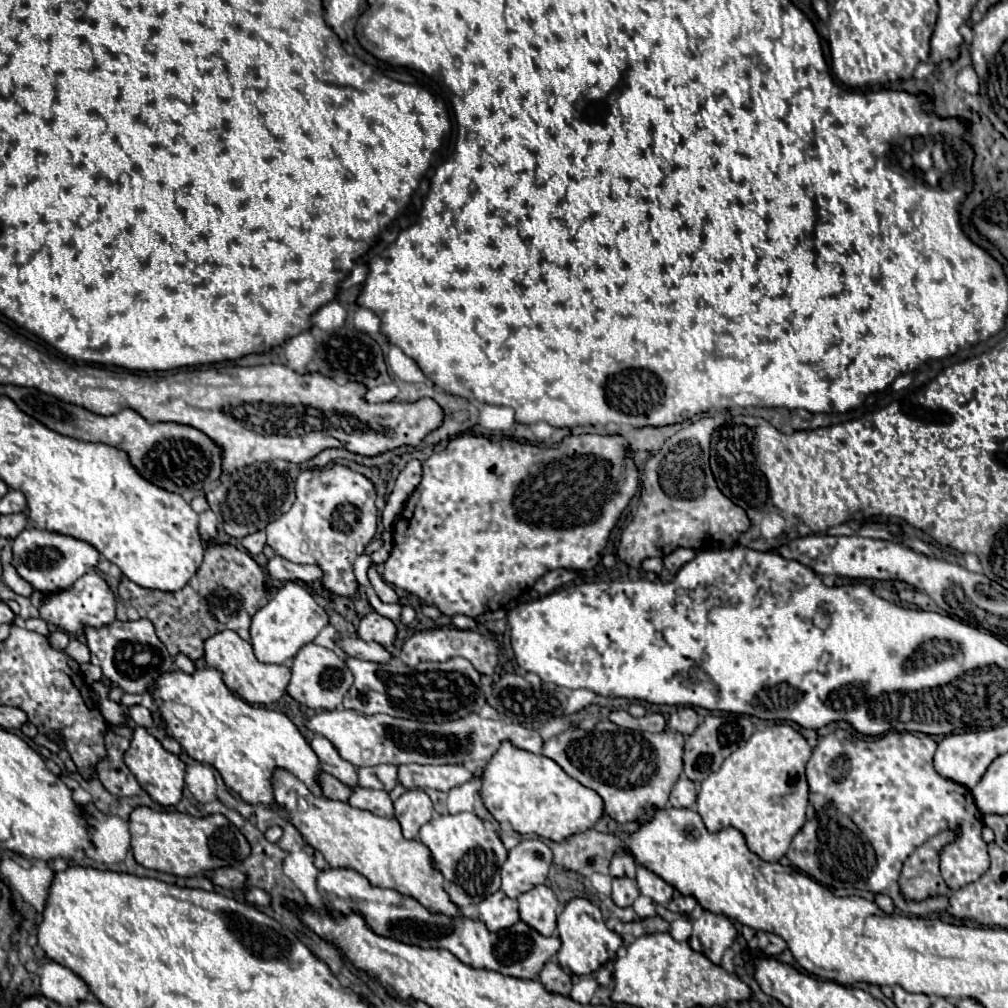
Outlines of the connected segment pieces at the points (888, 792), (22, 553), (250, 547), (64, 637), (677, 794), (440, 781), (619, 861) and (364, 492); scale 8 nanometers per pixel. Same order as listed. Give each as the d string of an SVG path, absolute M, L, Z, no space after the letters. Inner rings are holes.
M836 729L834 733L820 737L806 765L806 777L810 785L806 825L802 825L802 829L794 835L792 845L786 853L792 867L800 869L828 889L866 887L872 893L884 893L894 901L896 909L910 915L926 917L928 913L944 911L948 905L948 897L928 899L924 903L912 903L900 897L898 875L906 857L922 843L946 831L946 827L958 827L960 833L956 835L954 845L948 843L940 849L940 871L946 885L962 889L962 885L978 881L990 867L990 861L986 841L982 839L982 813L978 811L970 789L940 777L934 769L934 753L936 741L930 735L912 735L908 731L890 731L880 737L860 739L852 737L852 733L848 733L846 729Z
M34 527L24 529L12 543L12 565L16 567L18 575L26 579L36 591L54 593L74 585L74 581L78 581L82 575L96 569L98 559L100 553L92 545L68 535L50 533Z
M258 531L258 533L252 533L252 535L246 535L242 539L242 545L244 549L250 553L250 555L258 555L262 553L264 545L266 545L266 533L264 531Z
M52 629L50 635L48 635L48 641L50 641L50 645L54 645L54 649L62 651L68 645L70 635L66 631L62 631L62 629Z
M680 777L670 793L670 805L672 807L694 807L696 795L698 795L696 785L690 779Z
M398 765L398 783L406 789L440 789L448 791L458 783L470 781L472 773L464 765Z
M618 849L612 856L609 874L612 878L619 878L627 876L629 878L635 878L637 871L637 865L634 865L634 859L630 855L626 855L622 849Z
M334 465L330 471L302 471L296 479L296 501L292 509L266 527L268 545L276 555L292 563L318 565L324 573L322 585L326 591L340 597L354 597L358 591L354 561L374 539L378 527L374 497L374 485L364 475L350 471L348 467ZM334 519L338 519L336 527L332 525Z

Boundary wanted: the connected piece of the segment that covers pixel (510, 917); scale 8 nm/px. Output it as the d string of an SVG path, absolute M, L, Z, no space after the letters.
M496 891L494 895L486 897L480 903L480 919L486 923L486 927L490 931L508 929L520 921L518 903L510 897L506 897L506 893Z

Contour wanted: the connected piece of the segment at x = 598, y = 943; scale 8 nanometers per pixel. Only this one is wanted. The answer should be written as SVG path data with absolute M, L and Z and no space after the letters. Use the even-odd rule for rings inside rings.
M572 899L564 905L562 915L558 917L558 937L562 941L562 947L556 955L558 965L562 969L570 969L574 975L592 975L606 961L614 959L622 947L622 937L606 927L600 909L588 899Z

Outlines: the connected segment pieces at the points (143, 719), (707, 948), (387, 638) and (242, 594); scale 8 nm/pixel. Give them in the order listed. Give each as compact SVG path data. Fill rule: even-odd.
M132 705L132 707L128 707L128 713L130 713L130 719L140 727L152 727L154 725L152 713L144 705Z
M704 911L702 917L692 919L694 931L690 937L690 947L702 955L706 955L712 963L720 965L724 951L734 943L736 929L724 915L714 915Z
M370 611L366 617L362 617L358 627L358 637L364 641L376 641L384 647L390 647L396 639L396 625L382 617L380 613Z
M208 545L202 567L180 591L152 591L124 579L118 587L116 619L148 619L154 623L158 639L172 657L180 651L190 659L200 659L204 655L204 641L218 631L232 629L248 641L250 619L266 601L270 601L270 597L274 597L274 593L276 589L266 589L266 575L248 553L232 545Z

